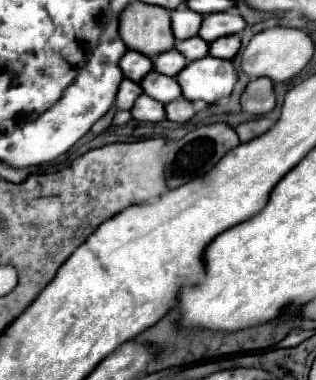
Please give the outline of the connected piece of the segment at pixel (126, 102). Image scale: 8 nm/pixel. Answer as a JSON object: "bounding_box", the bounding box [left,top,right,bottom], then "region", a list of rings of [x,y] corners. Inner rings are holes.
{"bounding_box":[116,80,142,110],"region":[[[122,80],[120,88],[118,88],[118,96],[116,96],[116,106],[118,110],[132,110],[134,102],[138,100],[138,96],[142,94],[140,84],[130,82],[130,80]]]}

